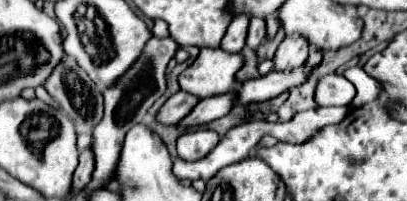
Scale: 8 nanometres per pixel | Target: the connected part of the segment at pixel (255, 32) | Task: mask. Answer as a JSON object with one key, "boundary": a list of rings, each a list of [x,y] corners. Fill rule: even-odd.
{"boundary":[[[251,19],[249,21],[249,29],[247,29],[247,39],[245,39],[245,45],[249,49],[257,49],[265,39],[265,21],[263,19]]]}

